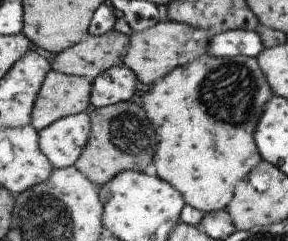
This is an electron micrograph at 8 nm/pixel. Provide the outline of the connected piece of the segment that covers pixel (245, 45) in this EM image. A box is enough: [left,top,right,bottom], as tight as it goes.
[207,29,263,57]

